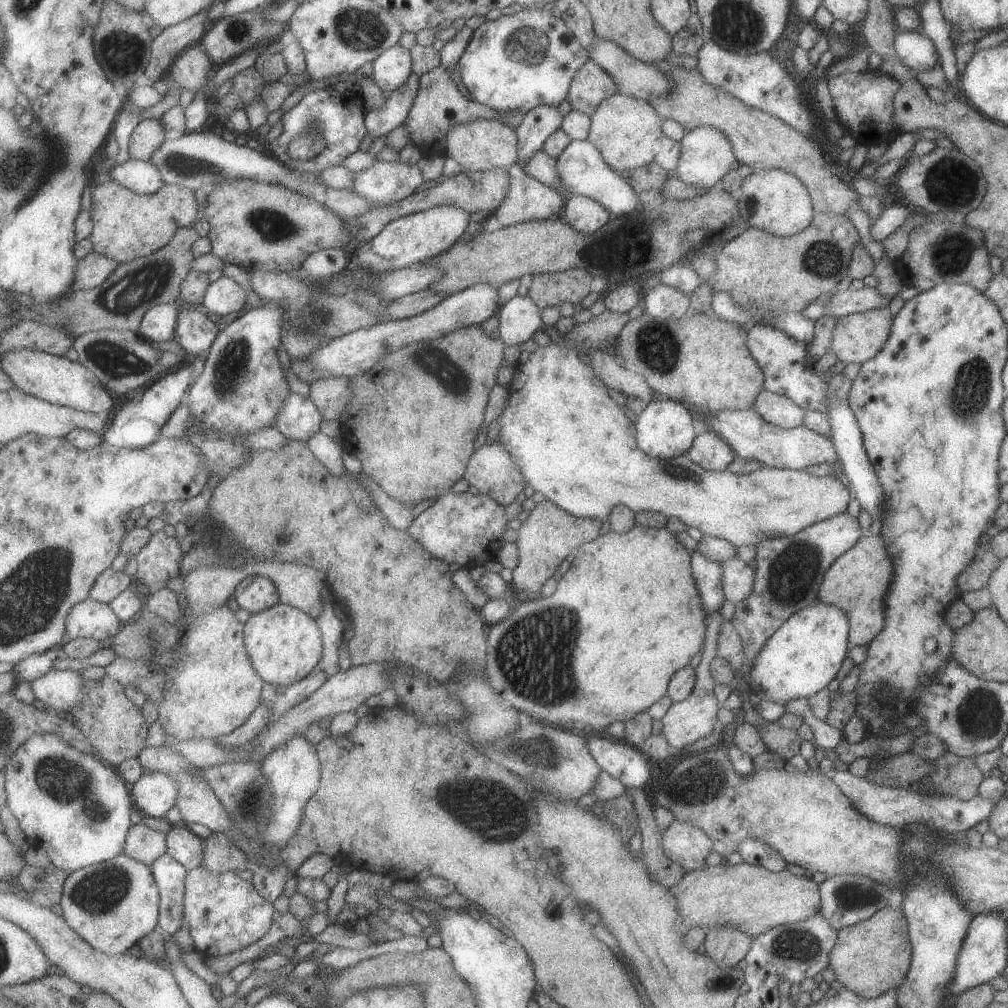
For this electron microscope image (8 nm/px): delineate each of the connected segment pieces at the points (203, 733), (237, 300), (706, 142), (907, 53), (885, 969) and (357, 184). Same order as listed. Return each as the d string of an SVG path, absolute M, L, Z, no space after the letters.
M187 606L175 626L166 622L163 628L153 632L151 640L157 648L153 660L118 657L113 664L106 667L106 673L117 678L125 687L135 684L139 690L143 690L158 709L159 722L169 736L177 740L217 739L227 736L242 727L261 706L266 682L257 669L253 668L253 662L245 648L245 623L237 618L231 608L225 606L205 614L191 614L191 607Z
M221 276L209 286L203 304L210 312L219 316L237 314L245 308L251 294L252 291L247 291L237 280Z
M697 126L693 130L686 131L679 144L679 160L672 175L677 176L683 184L689 184L695 188L709 189L718 186L725 173L729 172L737 162L729 140L713 126Z
M897 32L893 44L899 60L914 73L924 74L937 63L938 52L935 46L921 32Z
M887 905L863 922L838 929L835 946L829 952L827 975L861 998L875 998L898 988L910 966L911 953L902 909Z
M375 159L366 170L355 173L352 190L373 204L393 204L409 198L423 182L423 170L417 165Z

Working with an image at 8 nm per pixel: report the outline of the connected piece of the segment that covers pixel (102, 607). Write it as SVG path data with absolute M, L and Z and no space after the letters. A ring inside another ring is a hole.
M88 598L79 603L67 618L67 635L71 639L105 640L121 632L123 622L109 606Z

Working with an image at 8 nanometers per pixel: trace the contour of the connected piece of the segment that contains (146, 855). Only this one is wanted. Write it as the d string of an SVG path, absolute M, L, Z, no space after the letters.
M142 822L133 824L125 853L151 867L155 860L167 853L167 833L153 830Z

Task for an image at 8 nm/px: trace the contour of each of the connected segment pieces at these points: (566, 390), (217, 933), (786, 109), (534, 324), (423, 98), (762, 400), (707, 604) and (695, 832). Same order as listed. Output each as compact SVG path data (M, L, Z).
M604 309L601 314L593 315L593 318L589 318L589 322L579 323L567 336L564 336L565 344L555 344L550 342L546 347L540 347L536 351L530 354L528 361L524 364L519 364L516 367L517 374L515 374L515 380L511 383L511 386L507 389L507 401L504 405L504 411L498 417L500 422L500 428L498 433L498 440L507 448L507 452L513 456L517 468L521 470L521 474L525 476L527 484L529 484L536 492L541 493L553 501L559 508L571 512L575 516L585 518L597 518L605 520L607 519L607 511L611 510L619 504L623 504L632 510L633 512L660 512L666 517L675 517L685 523L686 526L693 526L701 532L702 535L707 535L713 538L725 539L727 542L733 544L735 547L752 545L754 547L770 536L791 536L796 532L799 532L803 527L812 525L813 523L821 522L822 520L829 519L837 514L845 513L845 508L849 498L851 497L850 491L839 480L832 476L813 476L809 472L805 472L804 469L776 469L776 468L759 468L749 474L736 475L729 471L707 471L698 464L691 462L686 454L674 456L667 460L661 460L661 458L653 458L647 456L644 452L641 452L639 445L636 442L636 428L635 424L631 423L627 418L625 412L607 396L607 390L605 385L599 378L595 378L593 374L593 368L588 361L589 350L608 350L611 351L611 344L613 340L618 338L621 328L624 328L625 323L629 321L629 316L623 313L609 312Z
M203 865L195 868L195 870L188 871L184 904L184 917L190 926L190 936L197 944L196 950L204 958L225 956L247 948L247 946L251 946L257 940L261 940L274 923L275 906L273 906L272 901L265 900L265 897L261 896L254 881L243 880L233 871L217 874L207 870L207 868L203 868Z
M708 39L695 52L695 56L697 58L696 69L707 84L731 94L733 98L741 100L745 106L761 110L773 118L779 118L793 130L811 139L810 136L815 132L815 126L811 123L813 115L807 108L805 96L801 95L799 91L801 89L793 82L783 64L778 62L774 56L769 55L769 52L762 52L758 55L735 54Z
M528 295L513 297L497 315L501 337L508 347L527 342L545 326L542 309Z
M446 66L434 68L420 76L420 90L411 112L407 120L403 122L403 126L407 126L407 130L411 132L411 144L419 148L423 146L433 146L433 144L441 144L448 152L447 133L453 126L459 124L467 124L467 122L477 122L477 120L501 120L499 112L481 104L477 101L471 101L463 96L463 92L457 88L457 84L451 78L449 70Z
M765 388L755 398L753 409L765 422L782 429L803 425L804 410L789 398L773 394Z
M694 550L690 555L690 566L701 608L707 616L711 616L724 601L721 564L717 560L707 560L703 554Z
M673 819L661 833L665 858L686 871L703 866L713 841L696 826Z

